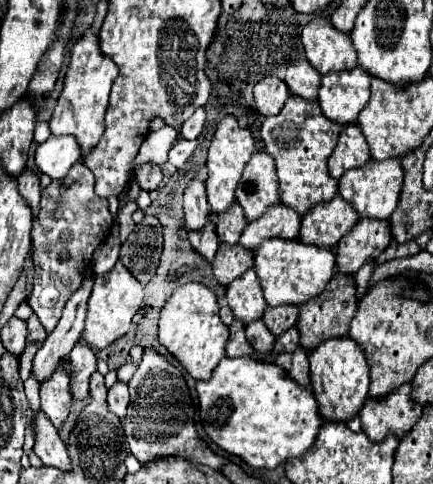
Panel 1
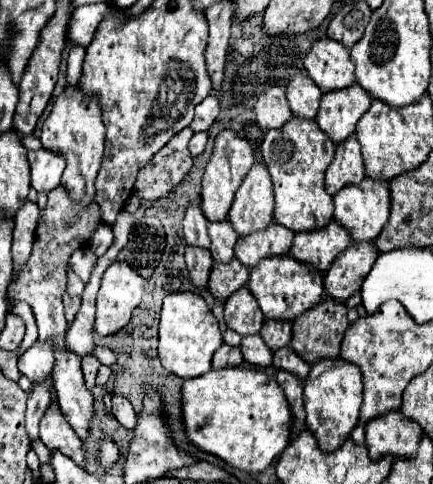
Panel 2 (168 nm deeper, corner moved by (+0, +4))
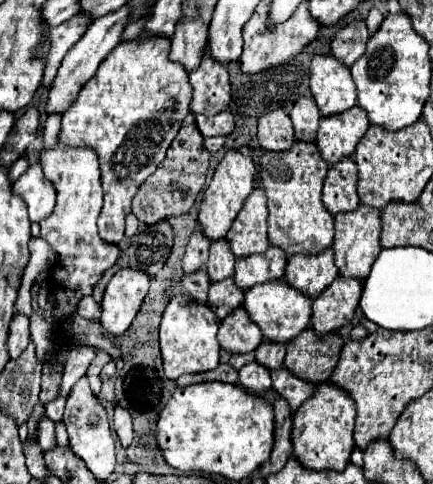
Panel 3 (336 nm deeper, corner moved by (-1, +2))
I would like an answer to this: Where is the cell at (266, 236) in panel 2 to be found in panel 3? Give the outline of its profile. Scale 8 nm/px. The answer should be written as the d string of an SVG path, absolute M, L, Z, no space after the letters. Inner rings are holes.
M270 247L264 255L250 255L248 259L236 259L234 281L242 291L254 285L276 281L284 277L286 255L278 247Z

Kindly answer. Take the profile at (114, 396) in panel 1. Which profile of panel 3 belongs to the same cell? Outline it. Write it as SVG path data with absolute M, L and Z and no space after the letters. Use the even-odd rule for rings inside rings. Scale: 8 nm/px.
M116 407L114 411L114 431L120 439L120 445L126 449L132 443L132 419L130 413L124 411L122 407Z

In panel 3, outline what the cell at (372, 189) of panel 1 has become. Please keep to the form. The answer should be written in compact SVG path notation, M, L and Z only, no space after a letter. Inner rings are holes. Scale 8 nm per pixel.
M360 205L356 211L336 215L334 223L336 223L336 235L334 235L332 251L334 251L334 263L338 267L338 275L364 281L370 273L372 263L376 261L378 253L382 251L382 247L380 247L380 211L376 211L374 207Z

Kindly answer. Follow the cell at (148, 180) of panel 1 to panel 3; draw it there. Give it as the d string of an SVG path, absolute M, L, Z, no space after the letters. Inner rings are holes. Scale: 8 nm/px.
M186 115L176 139L168 147L166 159L160 163L156 173L152 173L150 179L144 181L144 185L136 193L136 199L132 201L132 213L138 217L138 221L146 225L154 225L168 217L178 217L188 213L198 193L204 187L208 163L210 163L210 153L204 149L204 137L196 127L194 115Z

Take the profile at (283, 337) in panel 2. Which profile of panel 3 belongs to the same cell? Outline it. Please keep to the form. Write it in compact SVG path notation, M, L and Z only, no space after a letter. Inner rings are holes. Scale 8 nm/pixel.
M262 343L254 351L254 355L256 355L256 363L260 363L266 369L274 371L274 369L282 367L282 361L284 361L284 355L286 355L286 347L280 347L280 343Z

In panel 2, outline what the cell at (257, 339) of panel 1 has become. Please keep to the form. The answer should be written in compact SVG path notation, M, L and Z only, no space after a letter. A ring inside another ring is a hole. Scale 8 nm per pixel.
M259 333L245 335L241 341L241 349L243 349L243 359L247 363L267 367L273 361L273 351L267 347L267 343L263 341L263 337Z

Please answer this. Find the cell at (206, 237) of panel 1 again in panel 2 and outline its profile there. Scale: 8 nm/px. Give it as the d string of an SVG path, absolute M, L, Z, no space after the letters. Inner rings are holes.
M187 247L185 249L185 261L189 267L189 277L193 281L193 285L197 287L205 287L207 279L209 279L209 271L213 265L213 257L209 253L209 249L203 247Z

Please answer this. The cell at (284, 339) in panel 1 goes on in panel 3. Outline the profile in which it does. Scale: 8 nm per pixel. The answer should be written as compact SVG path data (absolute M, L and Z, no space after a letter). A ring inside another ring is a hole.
M284 367L280 371L272 371L272 389L288 401L290 405L290 411L294 413L308 397L314 395L316 387L312 383L304 383L296 377L292 377L292 373L284 371Z

